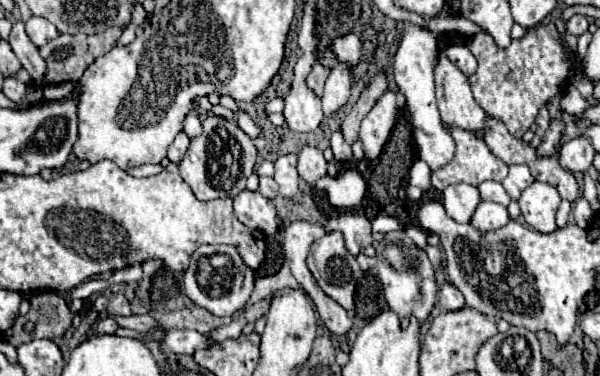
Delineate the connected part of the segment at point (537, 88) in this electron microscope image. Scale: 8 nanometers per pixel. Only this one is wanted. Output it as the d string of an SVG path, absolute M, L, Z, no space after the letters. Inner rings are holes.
M552 23L528 29L522 39L514 39L504 51L492 43L490 35L480 31L472 37L470 51L478 59L478 71L468 79L476 103L490 117L502 119L508 131L518 139L522 139L522 135L532 127L540 107L546 105L552 95L562 93L566 81L572 77L560 45L560 33Z

